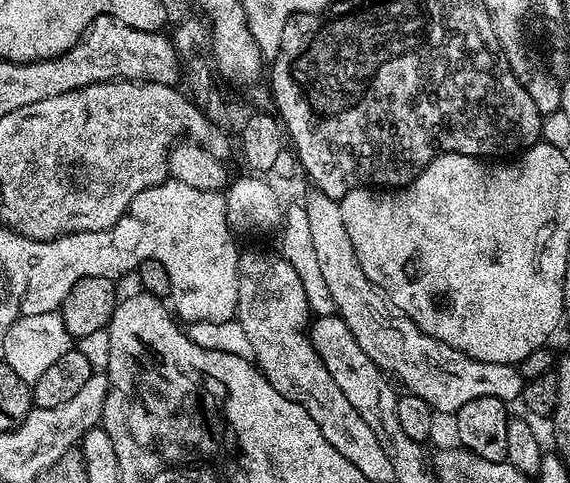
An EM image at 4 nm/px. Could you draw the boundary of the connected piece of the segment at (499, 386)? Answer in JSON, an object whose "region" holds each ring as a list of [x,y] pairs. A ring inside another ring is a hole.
{"region":[[[314,188],[308,189],[308,191],[307,199],[302,199],[301,205],[305,210],[306,219],[309,220],[310,237],[318,259],[318,267],[321,268],[326,287],[333,296],[333,304],[338,317],[343,318],[345,324],[349,324],[349,332],[353,332],[353,340],[357,340],[357,344],[361,344],[361,352],[365,352],[365,356],[369,356],[369,360],[373,360],[373,364],[377,364],[380,370],[394,379],[400,387],[403,385],[402,389],[406,393],[421,396],[421,400],[425,400],[425,404],[429,404],[431,409],[440,415],[454,415],[456,410],[469,404],[469,400],[481,400],[481,396],[493,396],[508,404],[518,403],[522,399],[525,380],[521,376],[518,365],[493,364],[470,358],[460,350],[428,334],[423,334],[413,320],[406,318],[388,300],[387,295],[369,280],[369,276],[365,276],[361,264],[353,252],[353,240],[349,240],[349,232],[345,229],[345,220],[341,217],[338,201],[325,196]]]}

